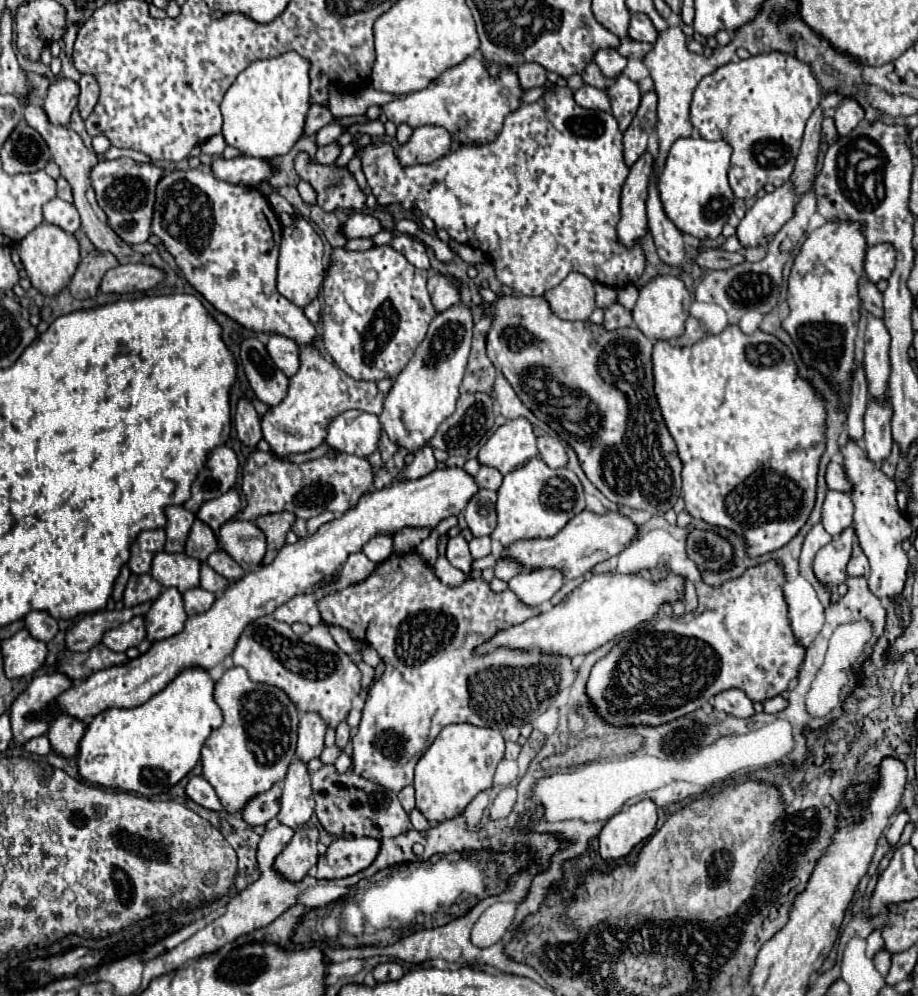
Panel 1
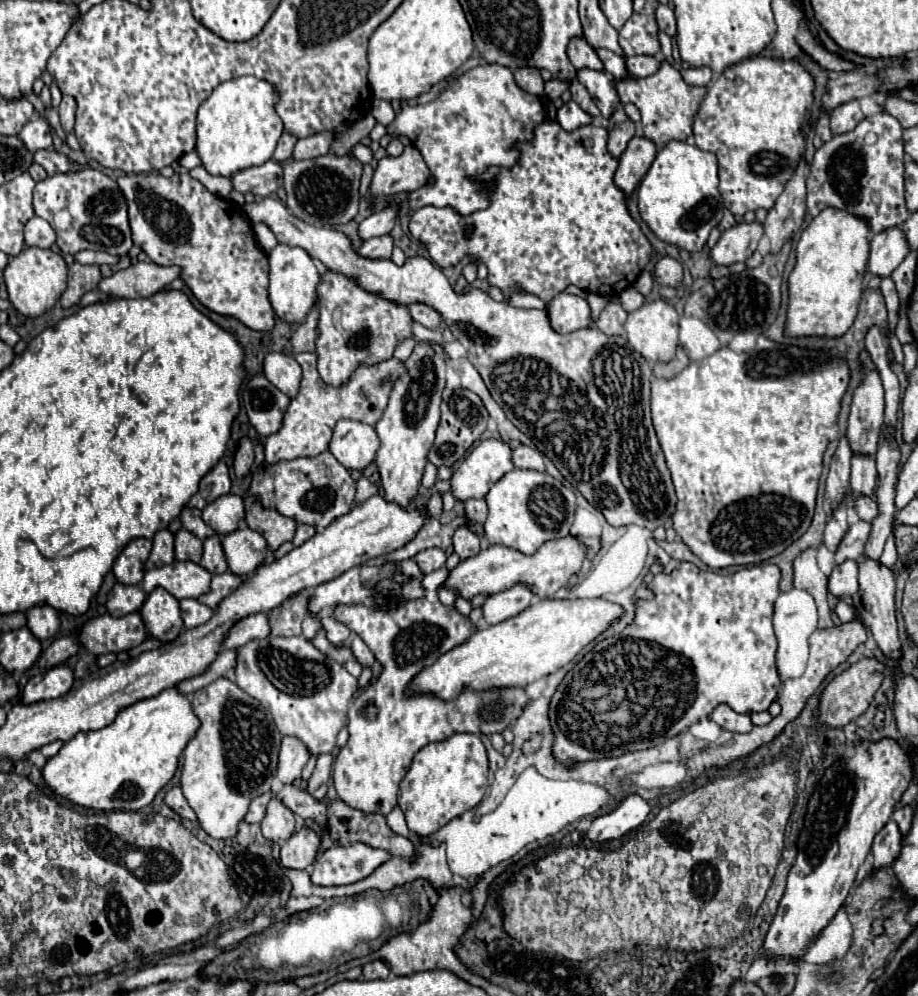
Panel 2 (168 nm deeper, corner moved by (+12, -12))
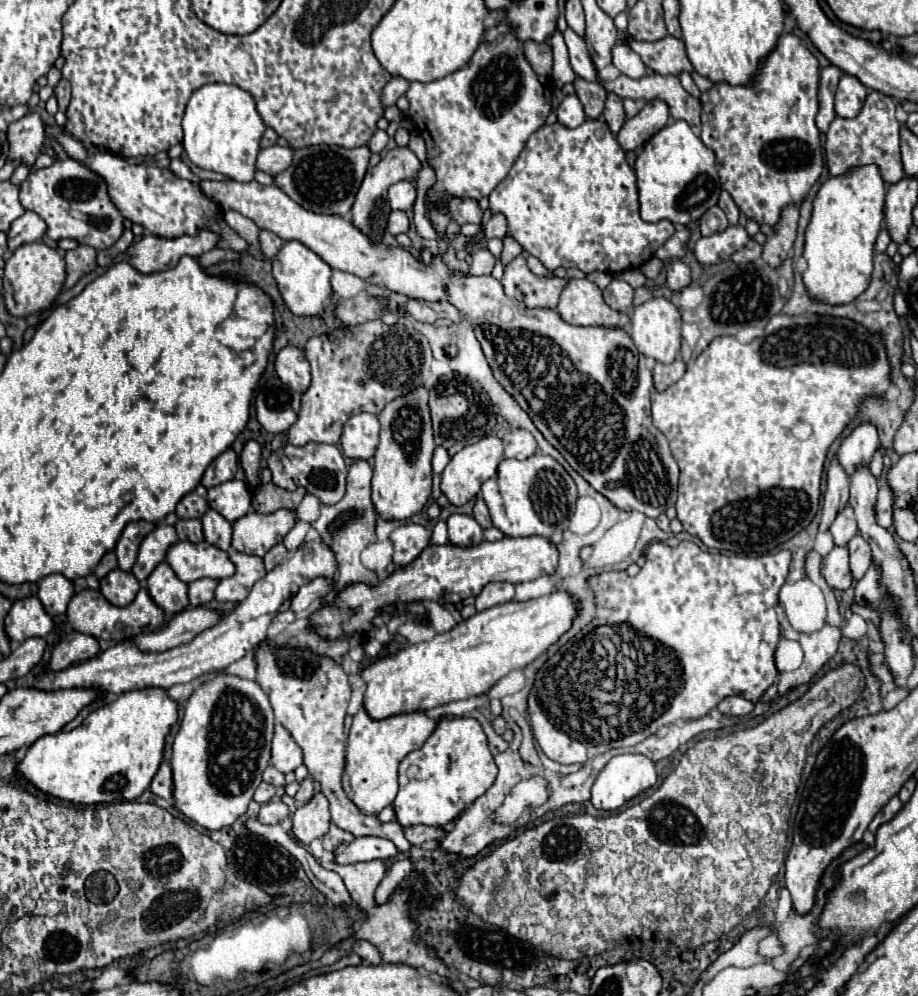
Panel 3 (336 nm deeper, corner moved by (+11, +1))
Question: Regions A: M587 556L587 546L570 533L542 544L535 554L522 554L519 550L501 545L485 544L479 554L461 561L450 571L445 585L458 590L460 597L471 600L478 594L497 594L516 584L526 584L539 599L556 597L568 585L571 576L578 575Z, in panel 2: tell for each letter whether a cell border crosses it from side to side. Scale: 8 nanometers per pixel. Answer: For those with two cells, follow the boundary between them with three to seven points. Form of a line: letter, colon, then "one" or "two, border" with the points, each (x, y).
A: one

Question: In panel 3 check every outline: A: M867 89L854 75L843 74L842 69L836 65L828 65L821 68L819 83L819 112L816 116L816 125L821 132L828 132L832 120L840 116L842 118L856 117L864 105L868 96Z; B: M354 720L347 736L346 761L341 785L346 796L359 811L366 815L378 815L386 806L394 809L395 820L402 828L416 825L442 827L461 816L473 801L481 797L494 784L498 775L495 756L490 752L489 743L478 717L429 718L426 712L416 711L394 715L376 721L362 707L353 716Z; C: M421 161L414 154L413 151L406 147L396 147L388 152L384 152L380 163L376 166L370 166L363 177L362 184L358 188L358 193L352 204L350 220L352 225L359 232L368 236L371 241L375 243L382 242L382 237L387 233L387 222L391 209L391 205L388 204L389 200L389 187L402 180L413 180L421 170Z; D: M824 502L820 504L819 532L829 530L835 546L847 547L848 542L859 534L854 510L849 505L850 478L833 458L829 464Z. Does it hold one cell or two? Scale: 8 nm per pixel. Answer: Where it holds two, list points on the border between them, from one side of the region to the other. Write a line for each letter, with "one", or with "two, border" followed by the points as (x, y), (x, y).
A: two, border (843, 74), (837, 82), (834, 94), (834, 112), (837, 115)
B: two, border (438, 720), (424, 742), (399, 763), (398, 787), (392, 805)
C: one
D: two, border (848, 503), (837, 514), (829, 529)

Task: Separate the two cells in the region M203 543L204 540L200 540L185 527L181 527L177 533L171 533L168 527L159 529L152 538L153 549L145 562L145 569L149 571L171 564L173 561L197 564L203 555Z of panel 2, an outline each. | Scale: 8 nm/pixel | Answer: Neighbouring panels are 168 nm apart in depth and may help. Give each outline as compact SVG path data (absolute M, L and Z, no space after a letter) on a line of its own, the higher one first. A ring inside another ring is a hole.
M168 527L159 529L152 538L153 549L147 562L145 569L149 571L153 568L166 566L176 561L174 551L174 533L168 530Z
M181 527L177 533L174 533L174 551L175 559L178 562L199 563L203 555L204 540L200 540L185 527Z

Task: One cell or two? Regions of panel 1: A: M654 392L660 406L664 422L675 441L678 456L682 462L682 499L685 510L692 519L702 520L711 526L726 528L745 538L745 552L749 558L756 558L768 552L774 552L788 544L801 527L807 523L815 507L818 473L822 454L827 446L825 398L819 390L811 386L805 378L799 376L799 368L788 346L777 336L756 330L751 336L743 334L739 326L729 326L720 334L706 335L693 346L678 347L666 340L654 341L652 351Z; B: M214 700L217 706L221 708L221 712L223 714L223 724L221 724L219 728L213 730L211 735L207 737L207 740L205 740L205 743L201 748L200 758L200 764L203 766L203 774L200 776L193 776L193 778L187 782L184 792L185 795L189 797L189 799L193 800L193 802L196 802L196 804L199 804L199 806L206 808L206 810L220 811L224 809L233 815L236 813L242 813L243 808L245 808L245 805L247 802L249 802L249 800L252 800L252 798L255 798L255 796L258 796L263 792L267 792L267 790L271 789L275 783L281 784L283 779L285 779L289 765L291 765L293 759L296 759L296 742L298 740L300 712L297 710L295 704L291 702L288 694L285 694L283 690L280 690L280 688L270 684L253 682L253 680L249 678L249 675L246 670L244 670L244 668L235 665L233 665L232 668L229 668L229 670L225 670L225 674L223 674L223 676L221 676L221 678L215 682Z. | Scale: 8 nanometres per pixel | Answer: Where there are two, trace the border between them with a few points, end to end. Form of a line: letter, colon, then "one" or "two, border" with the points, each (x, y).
A: one
B: two, border (202, 774), (202, 777), (210, 785), (223, 808)

